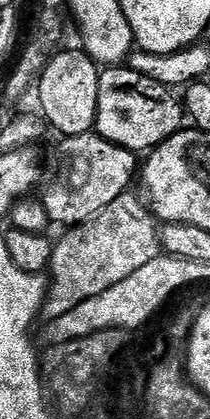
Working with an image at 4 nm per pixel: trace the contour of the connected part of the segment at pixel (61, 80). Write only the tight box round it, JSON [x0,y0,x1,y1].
[36,50,100,136]

